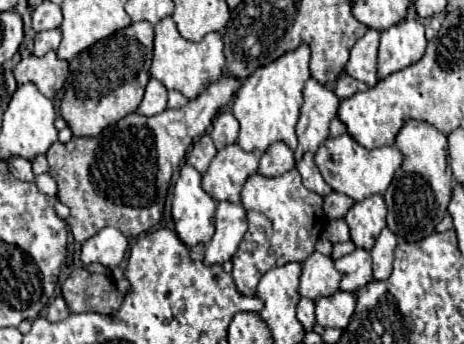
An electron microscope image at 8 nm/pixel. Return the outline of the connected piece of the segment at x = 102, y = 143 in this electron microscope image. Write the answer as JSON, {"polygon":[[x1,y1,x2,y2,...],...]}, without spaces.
{"polygon":[[222,77,178,111,166,109,150,119,130,113,96,137,74,137,68,143,54,143,46,153,50,177,58,183,58,199,70,207,66,223,74,239,84,243,106,225,120,229,128,239,136,239,158,223,172,173,184,159,186,149,200,133,206,133,216,111,232,99,238,87,240,83,234,83,234,79]]}

